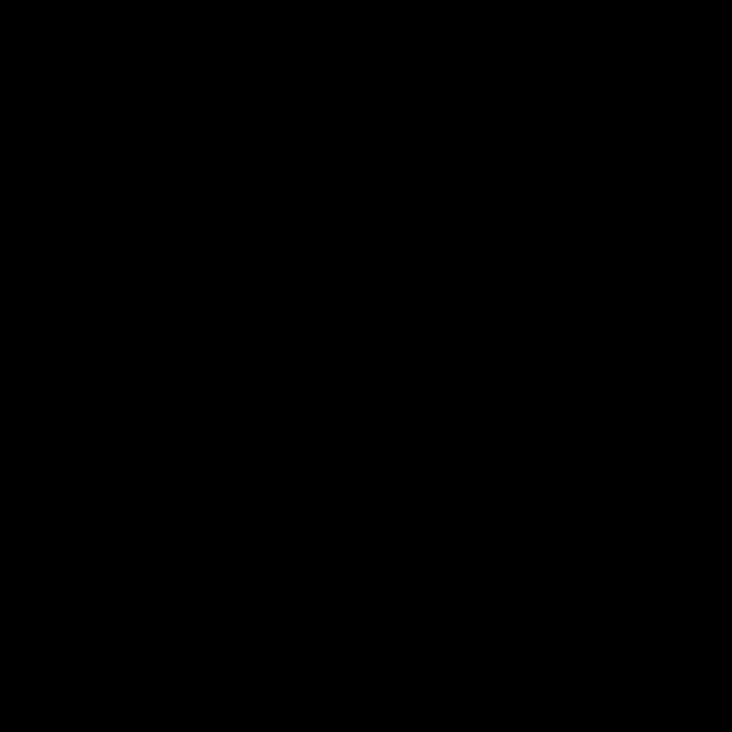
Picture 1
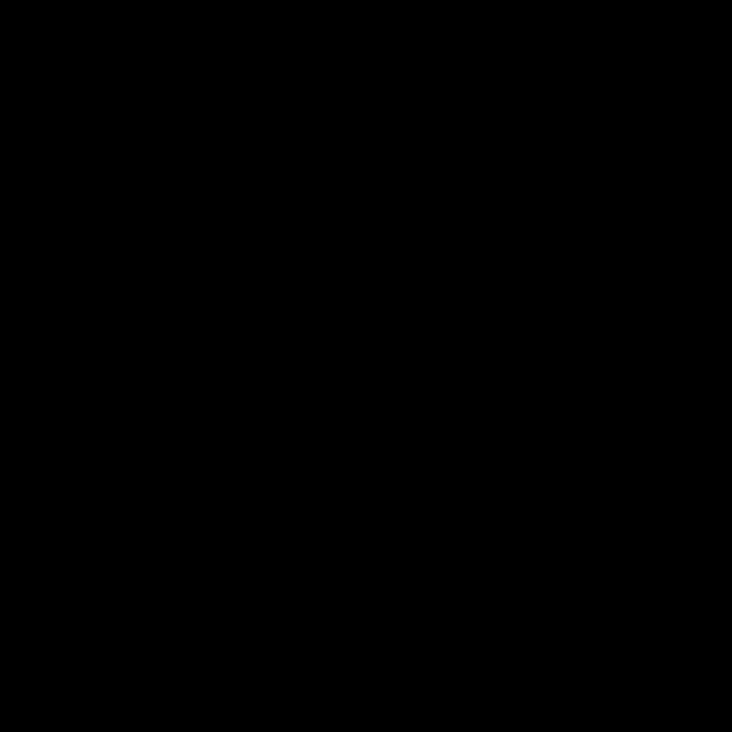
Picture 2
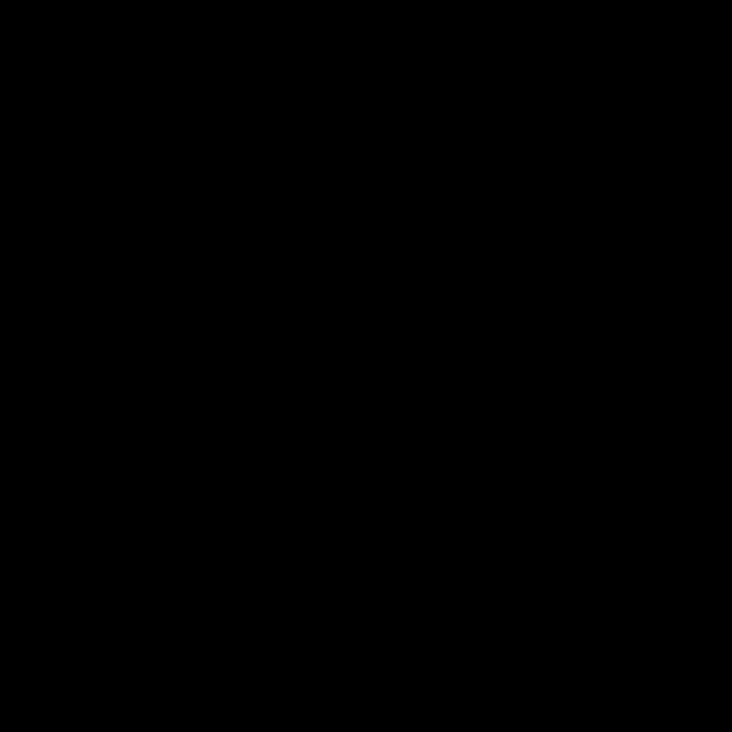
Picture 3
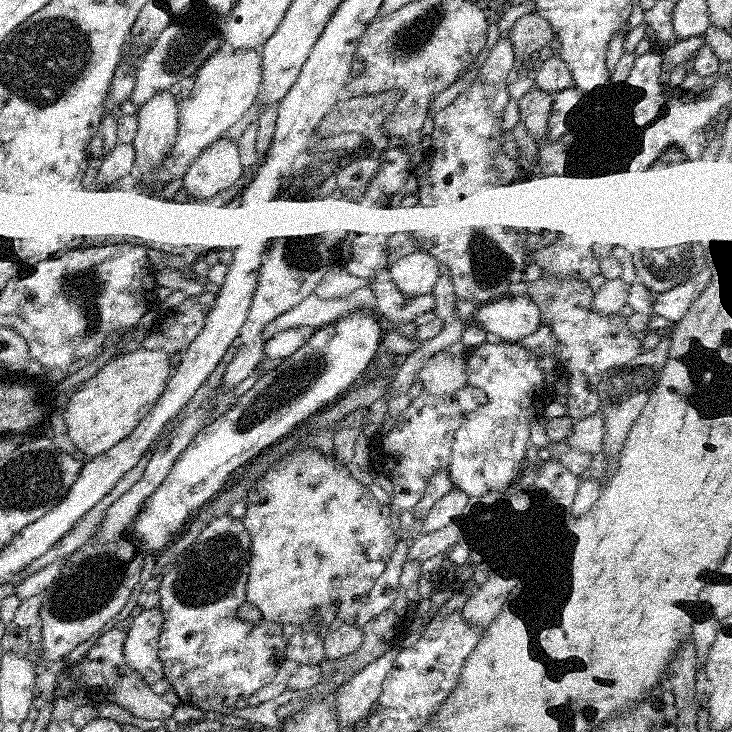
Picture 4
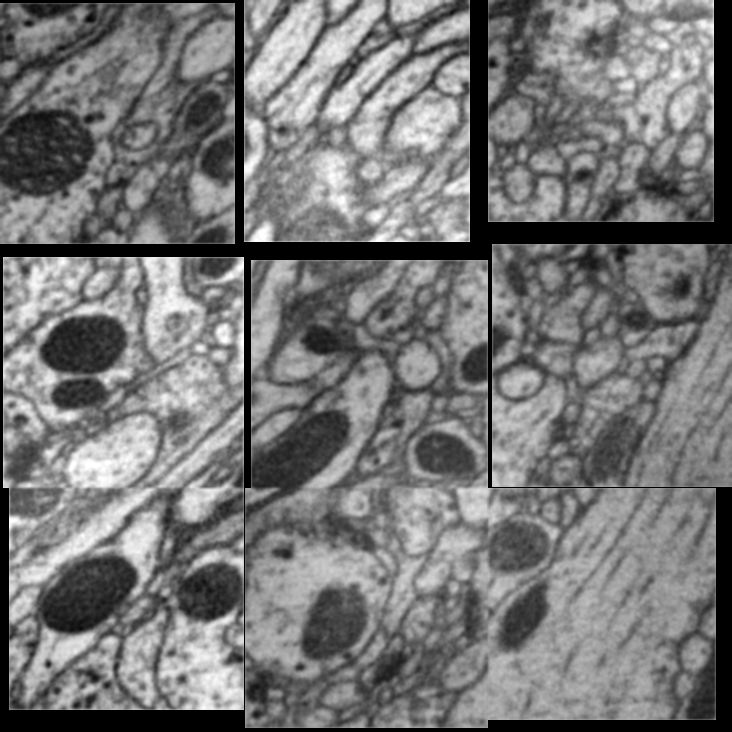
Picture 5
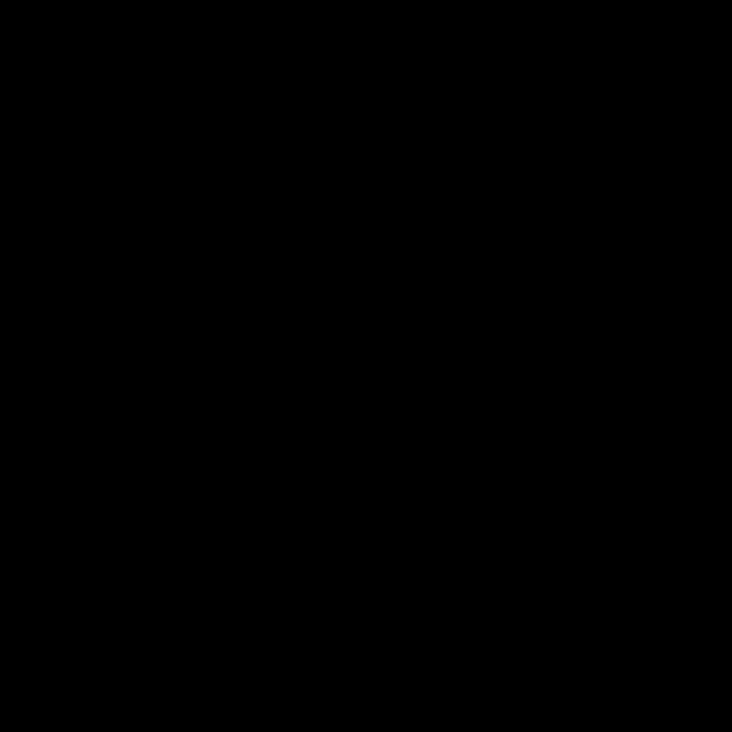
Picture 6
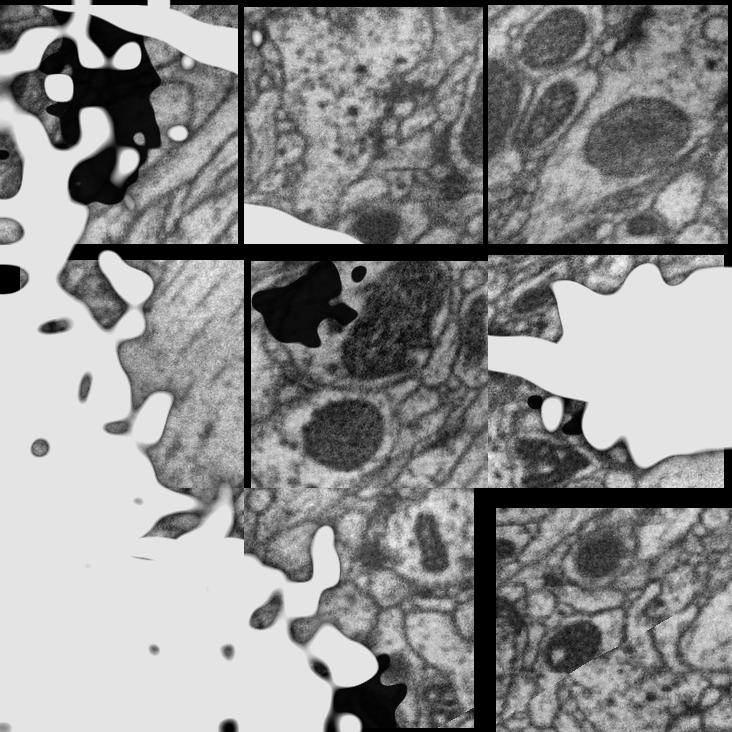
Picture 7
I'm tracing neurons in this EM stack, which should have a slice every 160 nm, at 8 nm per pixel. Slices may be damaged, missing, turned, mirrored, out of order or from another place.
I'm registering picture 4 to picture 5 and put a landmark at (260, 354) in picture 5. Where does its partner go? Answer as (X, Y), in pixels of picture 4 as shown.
(251, 286)

